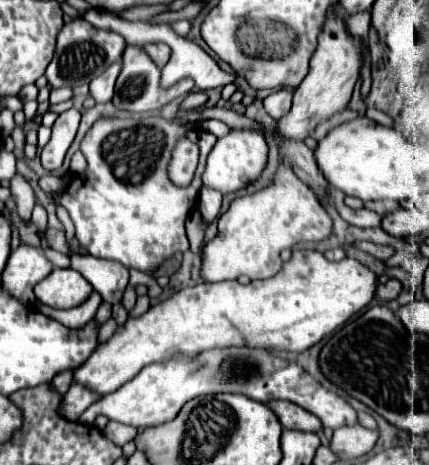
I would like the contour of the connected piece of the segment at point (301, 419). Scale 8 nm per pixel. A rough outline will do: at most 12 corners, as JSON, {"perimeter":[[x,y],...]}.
{"perimeter":[[291,401],[265,403],[285,429],[319,431],[321,421]]}

